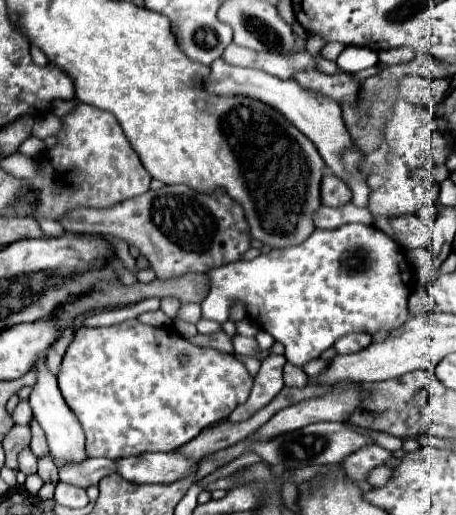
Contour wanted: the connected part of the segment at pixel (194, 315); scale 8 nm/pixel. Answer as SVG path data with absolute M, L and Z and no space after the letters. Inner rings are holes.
M186 303L186 305L180 305L180 311L178 311L178 317L188 321L188 323L198 323L202 319L202 313L200 313L200 305L196 303Z

